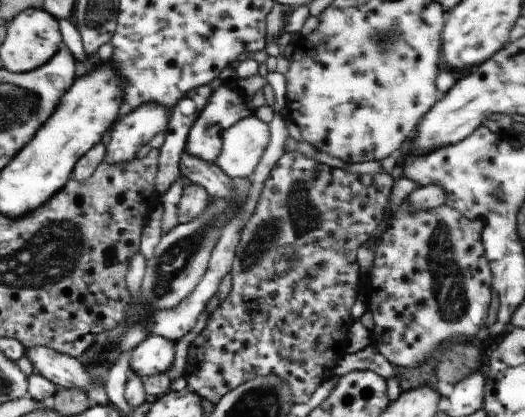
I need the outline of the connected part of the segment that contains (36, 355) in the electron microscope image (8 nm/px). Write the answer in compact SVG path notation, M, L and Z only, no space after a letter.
M46 346L25 348L24 356L33 364L34 372L51 381L56 387L76 388L87 393L92 384L104 387L105 380L93 378L77 358L58 353Z

